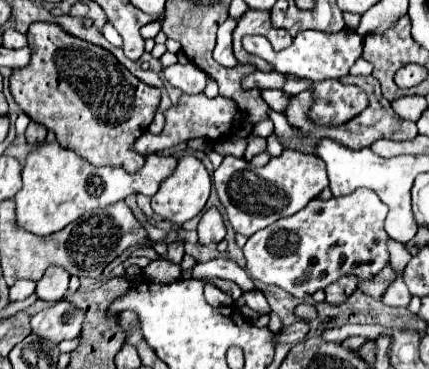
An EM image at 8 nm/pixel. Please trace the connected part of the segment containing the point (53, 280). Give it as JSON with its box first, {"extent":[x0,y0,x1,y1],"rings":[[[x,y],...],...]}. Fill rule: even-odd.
{"extent":[35,267,69,301],"rings":[[[49,267],[41,281],[37,283],[35,295],[43,301],[59,301],[67,293],[69,285],[69,273],[61,267]]]}

